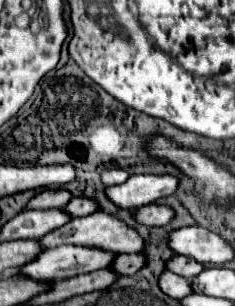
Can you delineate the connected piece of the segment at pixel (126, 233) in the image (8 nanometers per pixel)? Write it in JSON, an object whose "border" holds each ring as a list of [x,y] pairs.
{"border":[[[100,210],[100,212],[94,212],[94,214],[84,216],[84,218],[72,218],[68,224],[58,228],[56,232],[50,232],[48,236],[42,236],[40,244],[44,248],[54,248],[54,246],[62,246],[62,244],[98,246],[102,250],[110,250],[110,252],[116,252],[116,254],[132,254],[132,252],[142,252],[146,240],[136,232],[136,228],[132,228],[126,222],[118,220],[116,216]]]}

